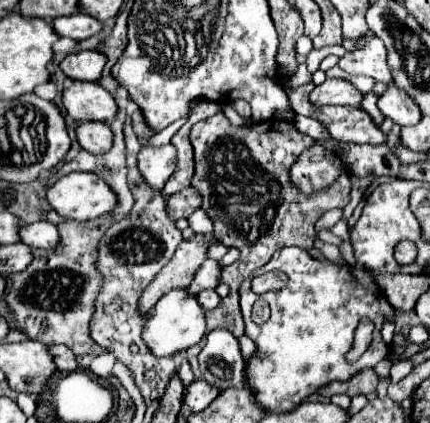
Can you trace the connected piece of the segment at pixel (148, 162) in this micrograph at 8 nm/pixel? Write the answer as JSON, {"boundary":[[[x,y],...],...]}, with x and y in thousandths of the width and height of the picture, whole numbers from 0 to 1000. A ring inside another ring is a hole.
{"boundary":[[[400,343],[381,348],[330,348],[321,362],[321,404],[353,447],[381,447],[386,428],[409,400],[409,352]]]}

